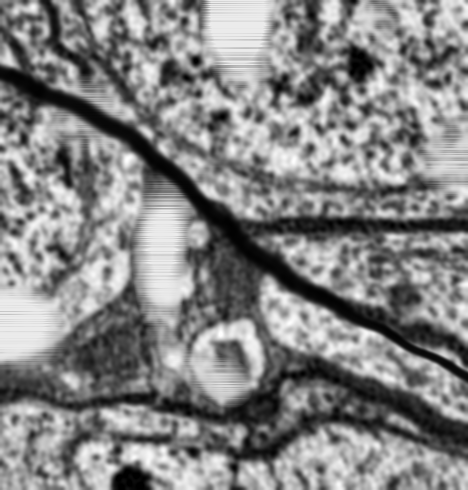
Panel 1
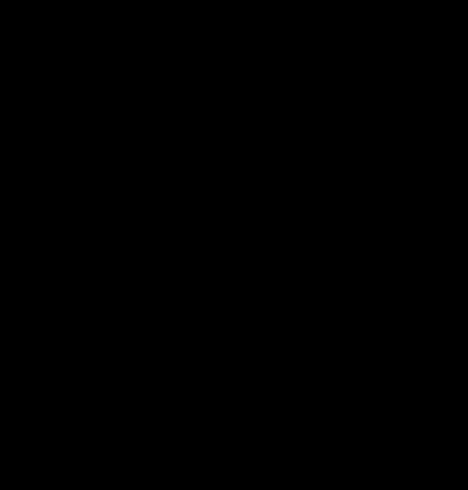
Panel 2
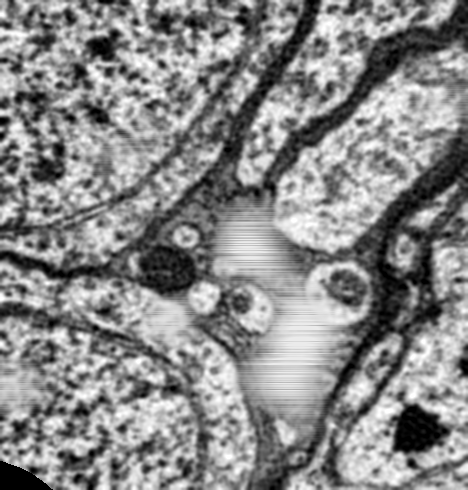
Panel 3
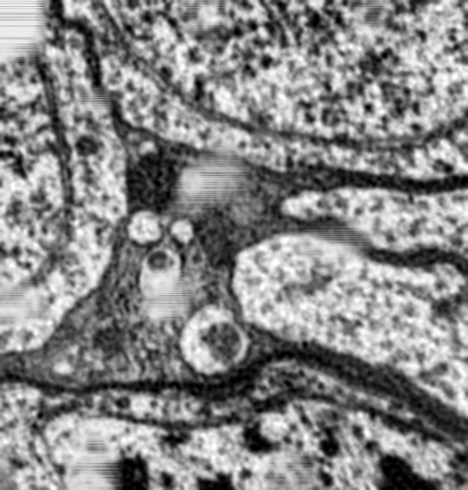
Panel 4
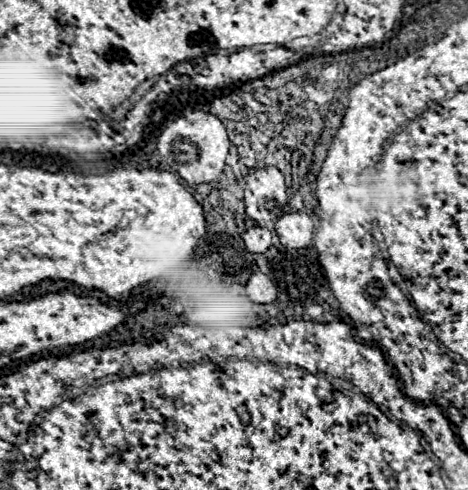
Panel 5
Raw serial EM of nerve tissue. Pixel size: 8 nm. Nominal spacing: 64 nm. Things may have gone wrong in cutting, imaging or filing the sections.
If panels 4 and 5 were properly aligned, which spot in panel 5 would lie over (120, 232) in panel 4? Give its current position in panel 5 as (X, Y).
(315, 217)

